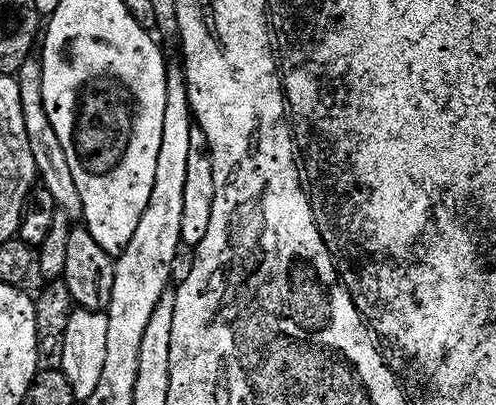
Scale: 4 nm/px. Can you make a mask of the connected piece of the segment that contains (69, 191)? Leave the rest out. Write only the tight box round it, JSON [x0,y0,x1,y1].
[17,56,83,220]

